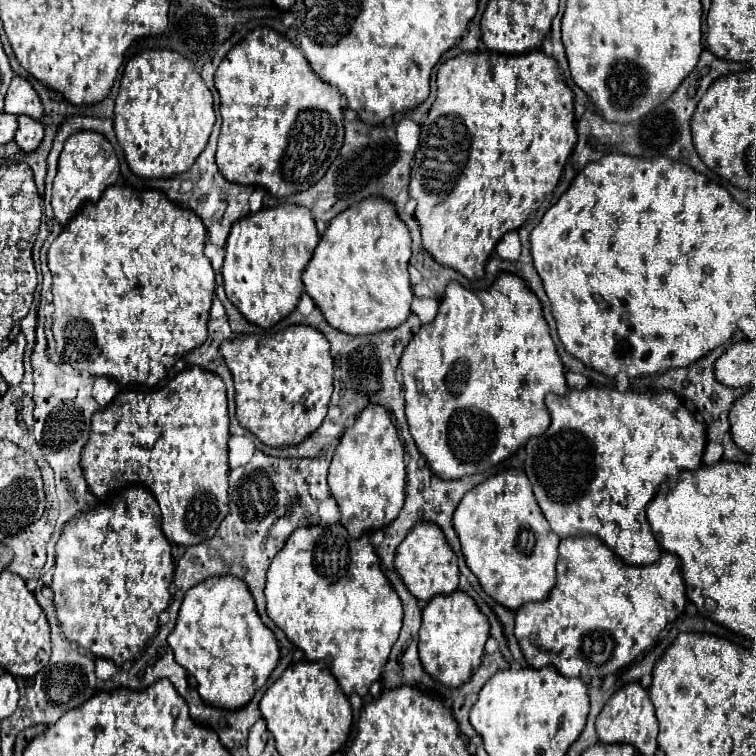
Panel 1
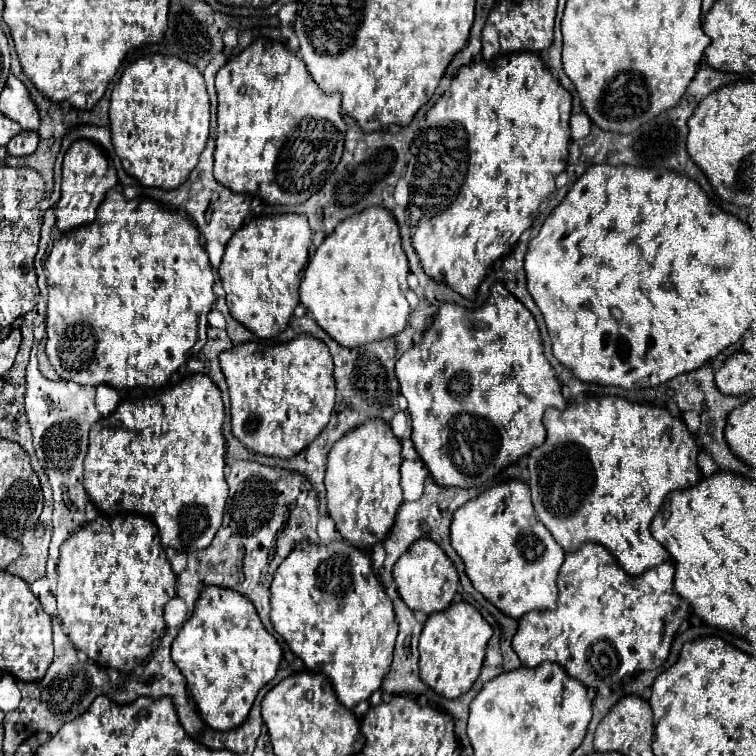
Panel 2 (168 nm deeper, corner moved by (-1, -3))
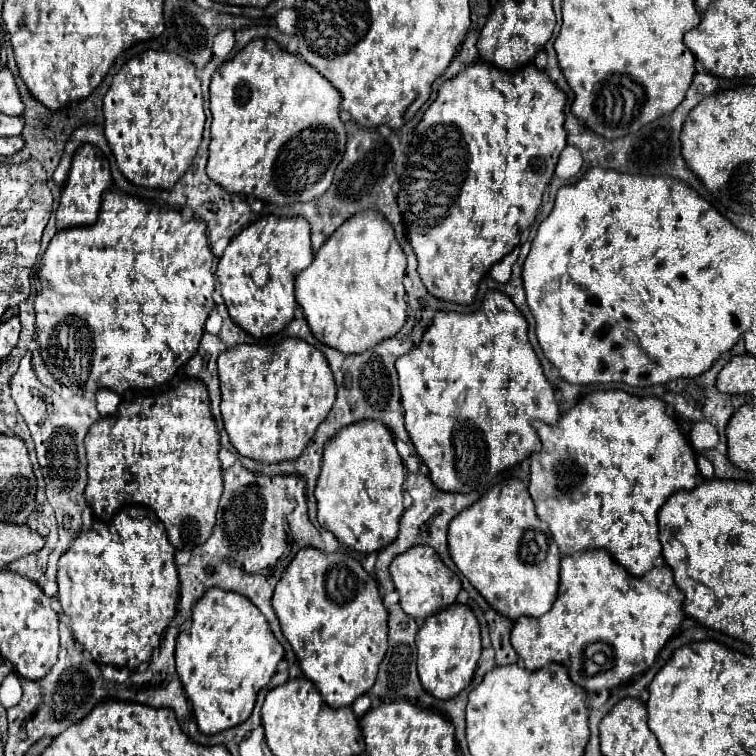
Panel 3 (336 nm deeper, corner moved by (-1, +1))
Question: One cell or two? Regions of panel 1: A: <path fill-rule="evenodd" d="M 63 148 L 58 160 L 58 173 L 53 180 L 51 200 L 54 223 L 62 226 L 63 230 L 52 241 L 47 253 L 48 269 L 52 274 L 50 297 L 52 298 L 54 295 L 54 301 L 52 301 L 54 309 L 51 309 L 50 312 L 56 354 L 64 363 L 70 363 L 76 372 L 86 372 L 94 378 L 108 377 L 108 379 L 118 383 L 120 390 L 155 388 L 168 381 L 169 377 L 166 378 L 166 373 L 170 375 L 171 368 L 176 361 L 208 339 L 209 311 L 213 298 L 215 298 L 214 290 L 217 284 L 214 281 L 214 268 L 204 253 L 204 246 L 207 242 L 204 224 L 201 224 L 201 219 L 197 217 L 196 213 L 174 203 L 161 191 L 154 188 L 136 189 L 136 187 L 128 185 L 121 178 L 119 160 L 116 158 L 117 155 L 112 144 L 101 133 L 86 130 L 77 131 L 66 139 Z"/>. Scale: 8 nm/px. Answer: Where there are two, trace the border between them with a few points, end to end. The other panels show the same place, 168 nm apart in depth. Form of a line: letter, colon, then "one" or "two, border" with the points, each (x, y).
A: two, border (120, 177), (103, 192), (99, 199), (95, 202), (88, 202), (64, 227)

